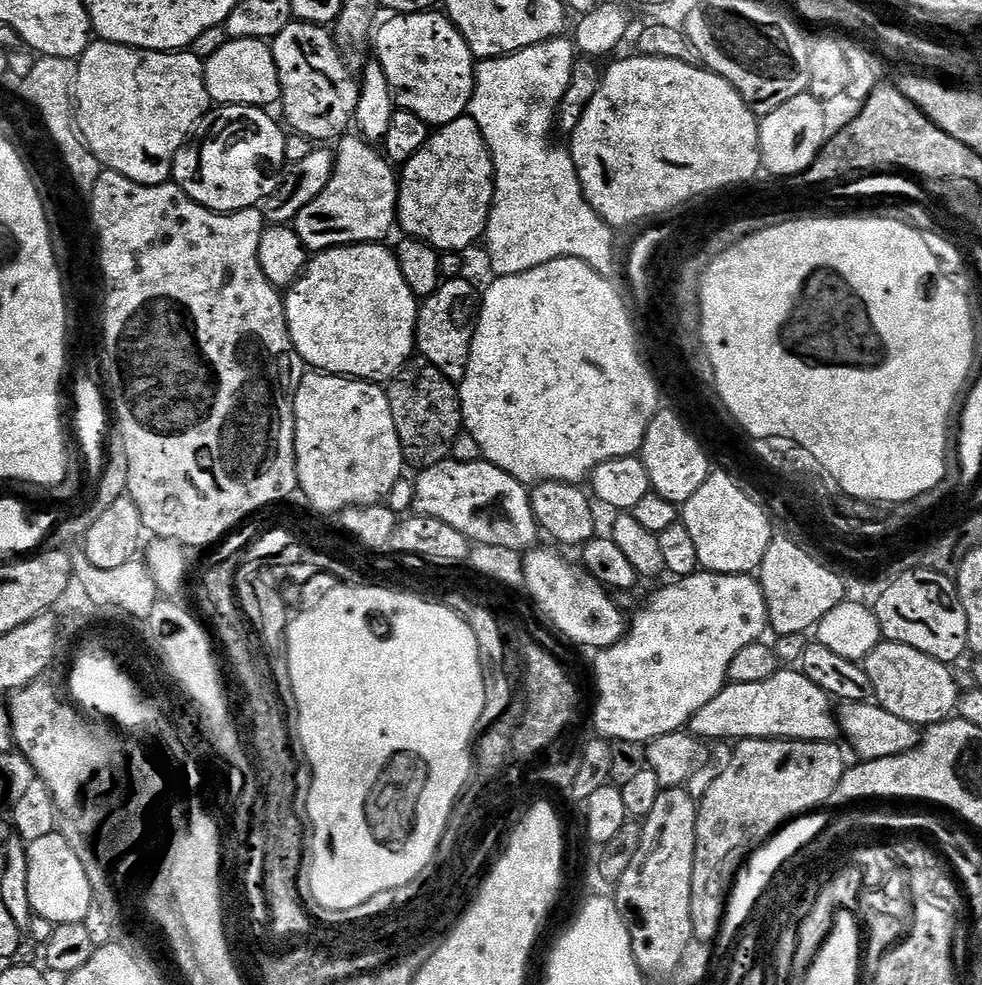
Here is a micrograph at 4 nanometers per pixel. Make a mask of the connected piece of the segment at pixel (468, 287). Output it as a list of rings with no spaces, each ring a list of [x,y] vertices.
[[[464,279],[444,280],[440,289],[432,296],[423,297],[416,313],[416,352],[423,359],[430,361],[435,368],[442,370],[442,374],[446,374],[446,378],[453,382],[466,378],[466,366],[470,362],[470,346],[476,333],[476,320],[480,317],[482,299],[478,288],[476,292],[475,286]]]

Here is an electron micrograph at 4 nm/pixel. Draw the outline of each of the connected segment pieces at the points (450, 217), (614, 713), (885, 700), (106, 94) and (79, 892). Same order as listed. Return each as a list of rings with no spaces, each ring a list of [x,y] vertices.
[[[470,115],[459,116],[454,122],[439,125],[429,135],[426,146],[422,146],[422,150],[418,150],[418,154],[414,154],[414,158],[410,158],[402,166],[402,171],[398,176],[400,193],[398,194],[398,202],[396,203],[396,218],[398,221],[399,231],[404,231],[405,237],[413,240],[421,240],[426,242],[430,247],[436,249],[437,252],[443,254],[446,252],[467,253],[467,248],[475,242],[476,239],[483,237],[488,231],[488,215],[492,209],[492,199],[494,198],[494,190],[496,189],[496,175],[494,174],[494,166],[492,165],[492,155],[486,146],[486,142],[482,138],[482,134],[478,130],[478,122],[474,122],[474,118]]]
[[[698,571],[693,576],[686,576],[677,579],[675,582],[668,582],[665,588],[660,588],[652,596],[652,601],[637,614],[631,617],[630,627],[625,631],[624,638],[618,641],[614,646],[609,648],[601,648],[595,653],[596,656],[596,728],[601,737],[607,738],[609,741],[625,740],[623,742],[628,746],[644,746],[653,740],[657,740],[659,736],[665,736],[671,732],[679,732],[691,721],[694,714],[698,714],[698,710],[702,710],[702,706],[706,706],[706,702],[710,702],[710,698],[714,698],[721,690],[726,687],[728,680],[728,671],[730,670],[730,662],[734,658],[734,654],[738,654],[738,650],[743,650],[745,646],[757,643],[761,639],[760,636],[765,631],[769,631],[768,623],[768,607],[766,606],[766,598],[764,592],[760,589],[759,579],[755,575],[745,574],[743,576],[735,576],[734,574],[718,574],[717,572]]]
[[[884,640],[862,662],[862,667],[872,683],[875,703],[890,710],[898,718],[917,726],[941,724],[956,712],[956,704],[962,695],[962,688],[952,677],[953,669],[947,664],[914,650],[914,646],[902,646],[898,642]]]
[[[93,39],[89,43],[88,49],[78,57],[76,83],[74,85],[74,111],[76,113],[76,123],[80,129],[80,135],[84,137],[84,143],[100,159],[101,165],[107,171],[117,172],[134,182],[145,184],[146,186],[167,184],[172,180],[172,167],[176,161],[176,156],[180,153],[180,149],[188,143],[192,133],[196,130],[196,125],[210,111],[210,101],[208,99],[208,91],[206,90],[206,82],[204,81],[204,61],[199,60],[191,50],[151,52],[150,50],[142,50],[141,48],[111,44],[109,40]]]
[[[57,830],[27,845],[29,860],[29,898],[35,915],[48,919],[52,924],[78,922],[82,924],[90,911],[92,898],[90,881],[82,861],[74,854],[63,831]]]

